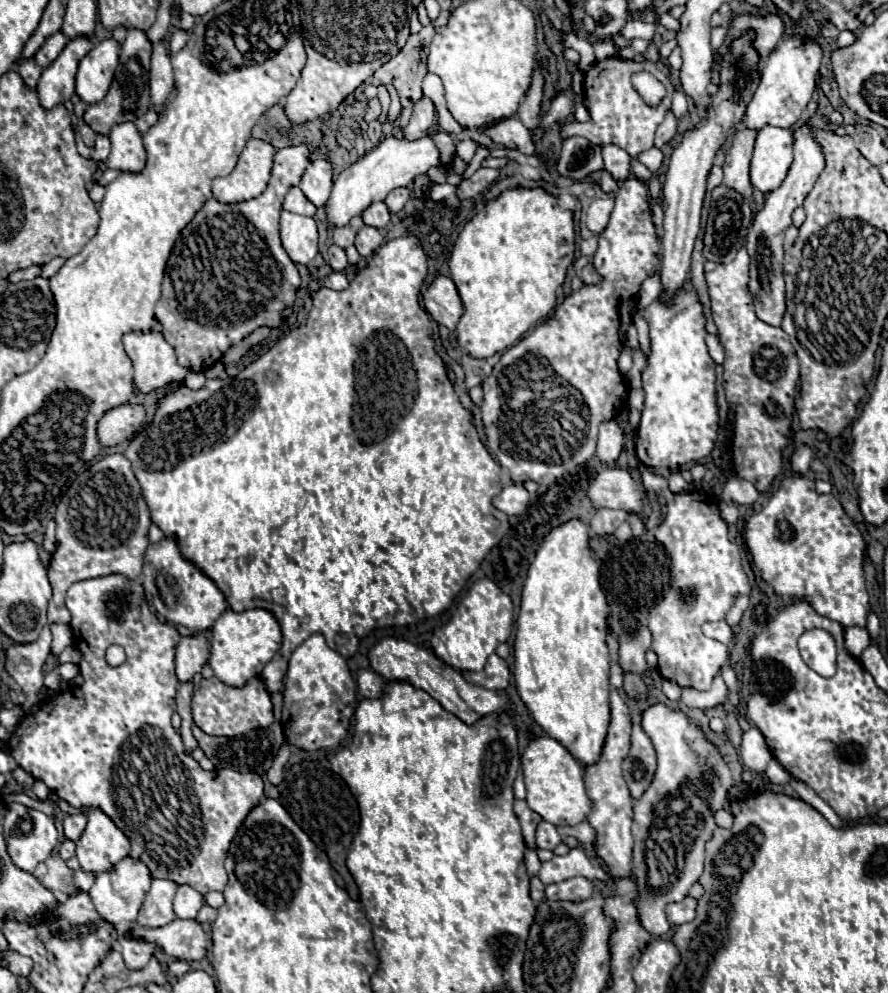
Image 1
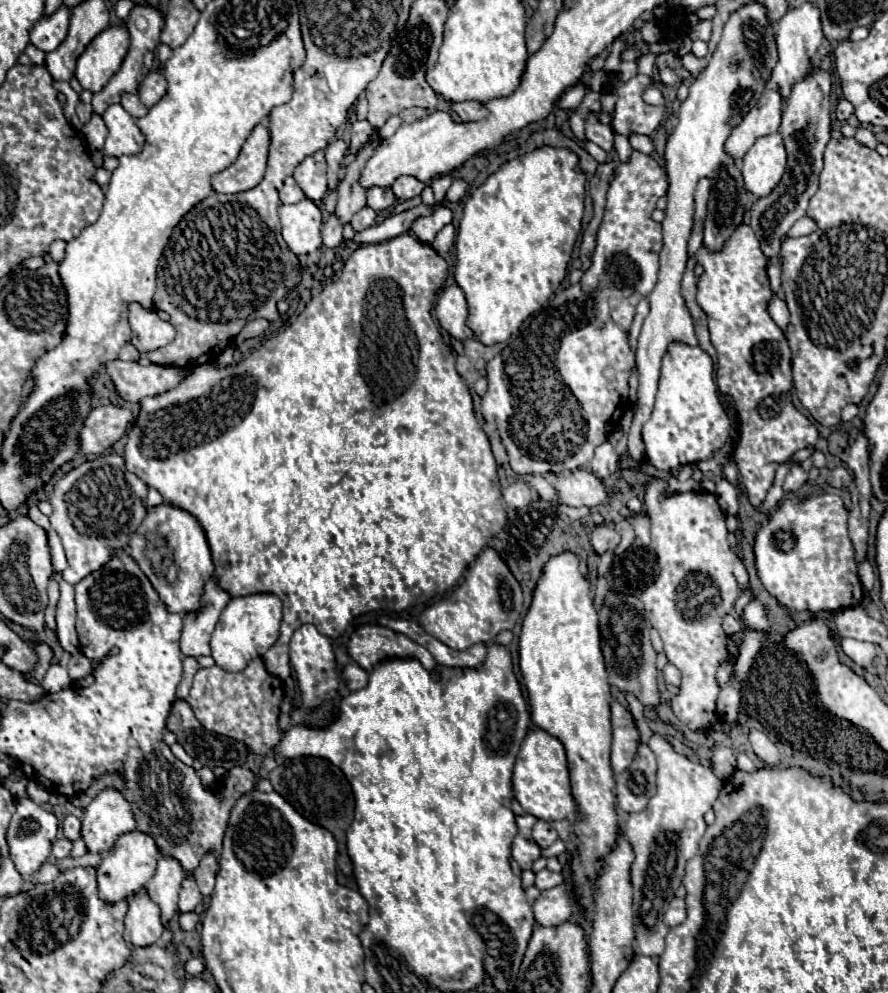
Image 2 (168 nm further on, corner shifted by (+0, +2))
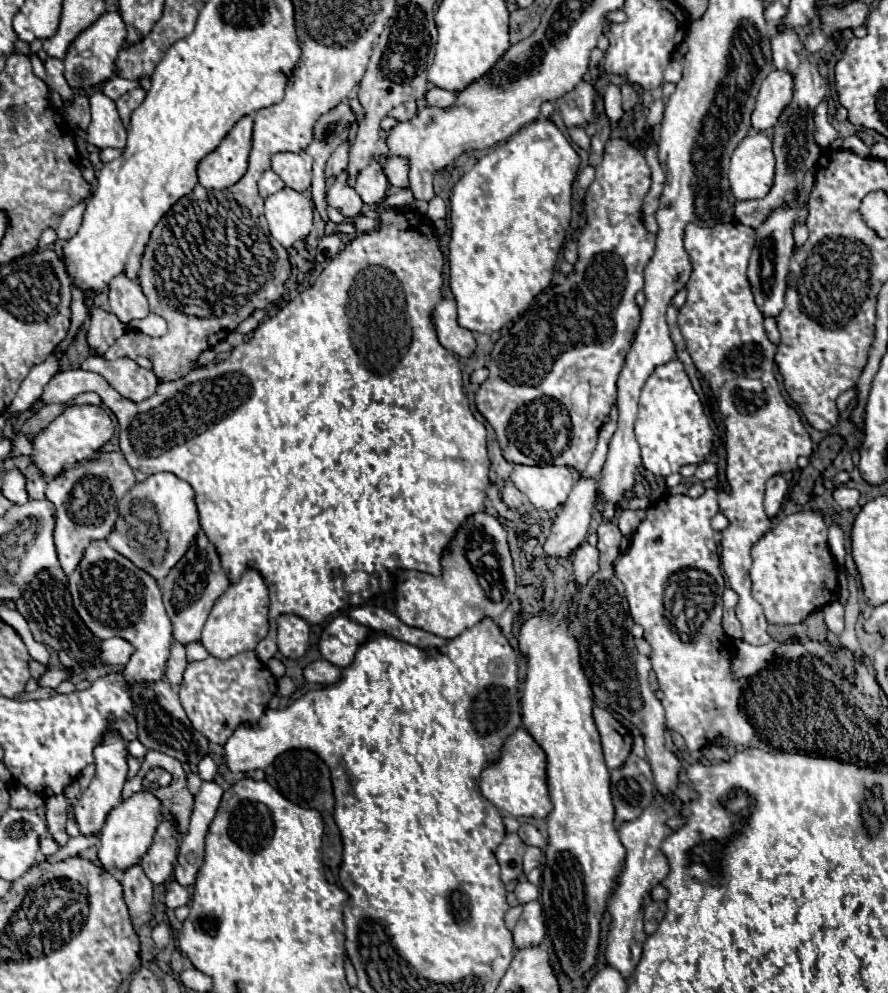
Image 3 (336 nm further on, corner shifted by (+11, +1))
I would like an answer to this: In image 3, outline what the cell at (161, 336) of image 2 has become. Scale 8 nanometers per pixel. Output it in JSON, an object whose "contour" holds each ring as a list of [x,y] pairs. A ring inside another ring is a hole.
{"contour":[[[120,275],[114,277],[110,283],[110,309],[112,313],[128,327],[132,319],[144,319],[148,317],[148,301],[136,281],[130,281],[128,277]]]}

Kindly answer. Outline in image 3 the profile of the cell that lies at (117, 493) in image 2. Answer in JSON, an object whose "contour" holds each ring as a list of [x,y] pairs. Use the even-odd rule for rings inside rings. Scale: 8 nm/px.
{"contour":[[[98,453],[96,459],[76,463],[48,481],[46,499],[54,505],[54,545],[64,575],[70,575],[84,557],[90,541],[108,539],[118,519],[118,503],[134,487],[134,471],[118,453]]]}

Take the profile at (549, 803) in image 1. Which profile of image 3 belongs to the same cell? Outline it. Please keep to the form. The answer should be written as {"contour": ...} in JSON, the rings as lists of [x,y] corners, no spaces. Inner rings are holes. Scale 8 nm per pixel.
{"contour":[[[518,729],[504,743],[502,757],[494,765],[486,767],[480,775],[480,793],[494,803],[498,809],[510,813],[512,817],[546,819],[552,811],[552,801],[546,783],[546,753],[530,737],[526,729]]]}

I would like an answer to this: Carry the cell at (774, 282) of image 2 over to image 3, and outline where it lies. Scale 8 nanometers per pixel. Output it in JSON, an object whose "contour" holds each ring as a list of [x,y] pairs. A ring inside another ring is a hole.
{"contour":[[[796,203],[788,209],[776,209],[760,229],[756,229],[756,245],[752,249],[750,265],[748,265],[748,281],[752,285],[754,301],[764,315],[776,317],[784,307],[784,291],[786,291],[786,275],[788,275],[788,259],[794,249],[792,225],[796,221],[806,219],[806,209],[796,209]]]}

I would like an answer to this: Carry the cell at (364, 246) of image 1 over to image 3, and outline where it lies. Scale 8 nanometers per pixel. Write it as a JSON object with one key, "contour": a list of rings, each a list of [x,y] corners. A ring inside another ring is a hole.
{"contour":[[[340,173],[328,189],[328,205],[338,209],[346,219],[356,219],[364,209],[360,195],[352,187],[344,185],[344,173]]]}

